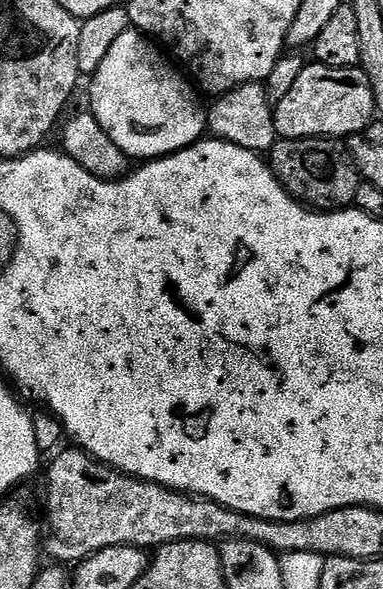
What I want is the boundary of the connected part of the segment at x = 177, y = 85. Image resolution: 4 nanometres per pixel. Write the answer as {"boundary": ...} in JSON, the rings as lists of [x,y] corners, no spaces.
{"boundary":[[[131,27],[124,31],[124,35],[120,35],[120,39],[116,39],[116,43],[108,50],[108,55],[104,57],[104,63],[100,63],[98,70],[89,78],[89,112],[94,114],[100,127],[104,127],[108,135],[112,135],[112,143],[116,143],[116,147],[120,147],[120,151],[124,151],[131,159],[169,157],[171,153],[188,149],[203,140],[207,132],[207,110],[204,105],[202,109],[201,103],[198,102],[199,90],[189,80],[186,82],[182,78],[183,70],[177,64],[170,65],[169,60],[171,61],[171,58],[151,38]]]}

